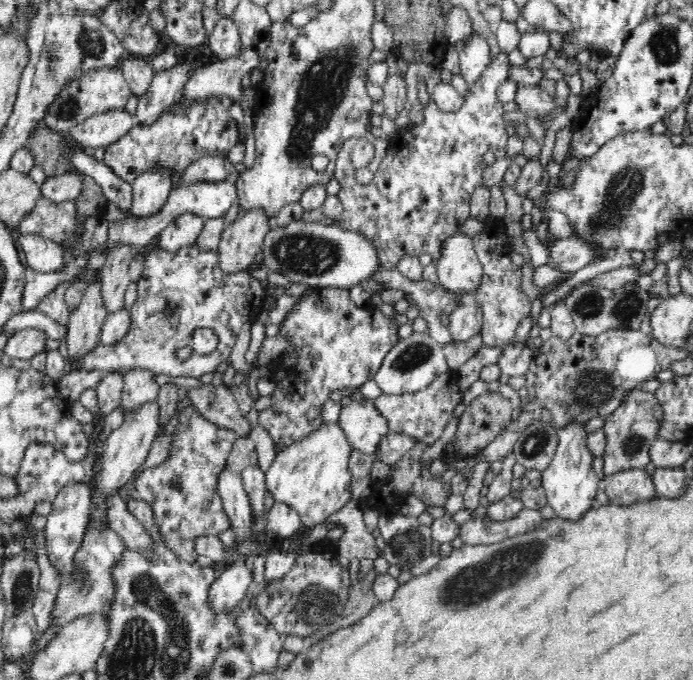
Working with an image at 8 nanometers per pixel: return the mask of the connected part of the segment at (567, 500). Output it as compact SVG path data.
M568 421L562 428L556 428L558 446L552 456L552 462L542 474L541 486L544 488L548 505L552 507L556 516L566 519L577 519L593 506L600 478L594 472L593 452L588 445L588 430L582 421Z

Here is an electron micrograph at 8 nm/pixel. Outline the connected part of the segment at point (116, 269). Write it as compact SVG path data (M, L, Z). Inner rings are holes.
M118 246L105 257L99 271L101 302L109 313L124 307L125 290L131 281L129 266L140 250Z

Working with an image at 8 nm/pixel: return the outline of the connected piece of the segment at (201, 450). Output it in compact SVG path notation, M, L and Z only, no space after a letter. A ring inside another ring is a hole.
M194 406L184 407L178 416L173 456L157 468L145 470L123 488L120 497L128 500L144 500L154 511L154 517L164 533L170 549L182 559L196 562L193 538L195 536L221 534L230 526L224 512L218 489L218 478L227 469L227 459L238 436L234 431L212 424Z

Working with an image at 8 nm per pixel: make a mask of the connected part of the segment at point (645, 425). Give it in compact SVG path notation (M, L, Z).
M636 388L624 395L616 410L604 418L603 430L608 438L608 445L603 455L604 476L628 468L644 469L650 463L650 447L659 436L662 415L662 409L652 393Z

